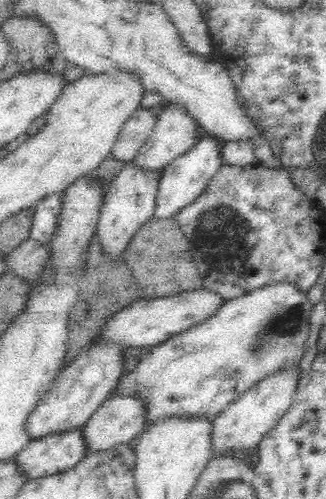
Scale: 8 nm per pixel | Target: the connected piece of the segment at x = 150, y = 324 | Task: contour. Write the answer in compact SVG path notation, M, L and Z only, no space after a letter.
M204 286L184 290L177 294L154 299L134 301L127 309L122 309L107 322L102 335L107 338L119 339L130 347L150 348L166 342L169 338L184 334L195 326L202 325L219 312L227 304L228 299L218 291L212 291Z

